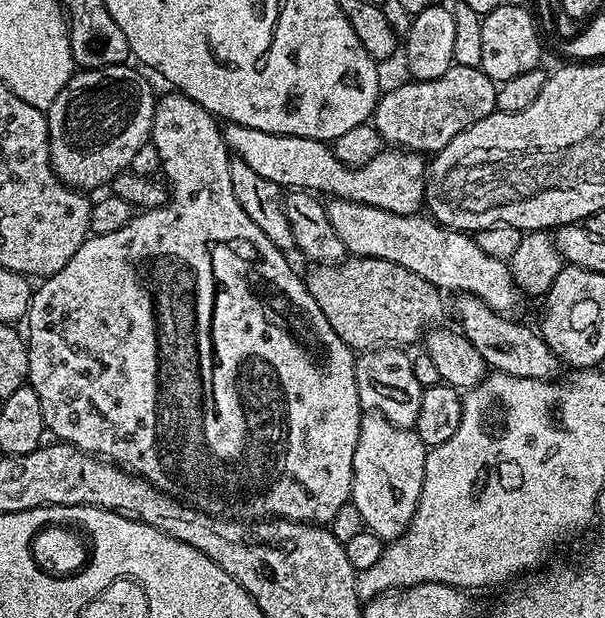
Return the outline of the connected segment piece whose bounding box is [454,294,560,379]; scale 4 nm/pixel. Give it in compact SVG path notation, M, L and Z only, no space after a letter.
M462 294L455 300L457 301L454 304L454 312L459 322L459 331L474 346L478 354L482 355L487 367L514 377L551 379L557 375L556 370L559 370L560 363L533 327L530 329L512 321L511 317L494 311L473 296Z

